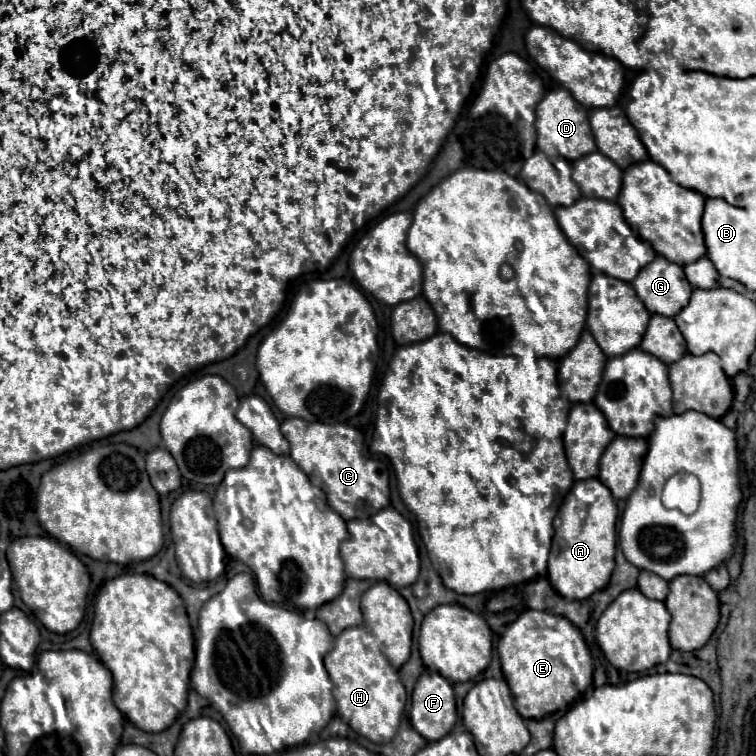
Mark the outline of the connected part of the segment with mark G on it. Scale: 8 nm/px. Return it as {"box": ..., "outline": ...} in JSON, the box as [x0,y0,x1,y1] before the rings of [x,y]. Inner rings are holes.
{"box":[633,256,693,316],"outline":[[[657,256],[639,272],[639,276],[633,280],[633,288],[645,308],[651,314],[661,316],[675,316],[689,304],[693,292],[683,268],[665,260],[663,256]]]}

